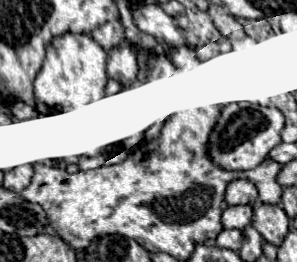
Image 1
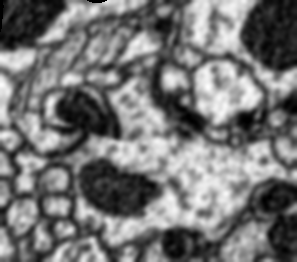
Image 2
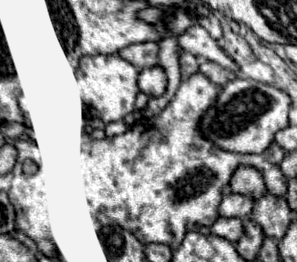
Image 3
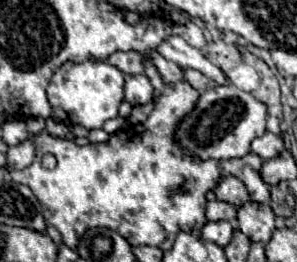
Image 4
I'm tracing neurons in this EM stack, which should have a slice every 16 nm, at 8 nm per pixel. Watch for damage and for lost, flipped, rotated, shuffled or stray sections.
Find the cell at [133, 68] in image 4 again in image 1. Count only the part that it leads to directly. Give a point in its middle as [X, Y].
[110, 35]

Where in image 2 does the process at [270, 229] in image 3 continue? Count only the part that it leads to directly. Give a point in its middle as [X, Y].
[22, 214]

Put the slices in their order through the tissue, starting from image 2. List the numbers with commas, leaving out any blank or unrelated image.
2, 1, 3, 4

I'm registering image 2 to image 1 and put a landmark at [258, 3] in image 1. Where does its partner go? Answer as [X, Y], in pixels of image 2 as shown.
[36, 31]

